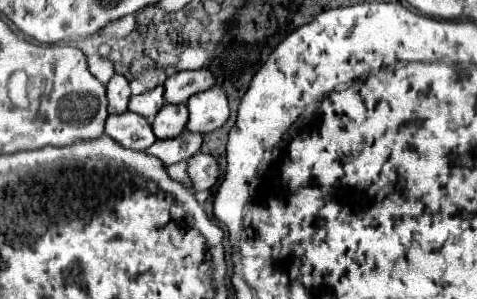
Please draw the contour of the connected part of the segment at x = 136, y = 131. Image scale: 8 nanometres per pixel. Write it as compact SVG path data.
M130 110L118 116L108 116L106 134L130 150L146 150L156 140L150 122Z

